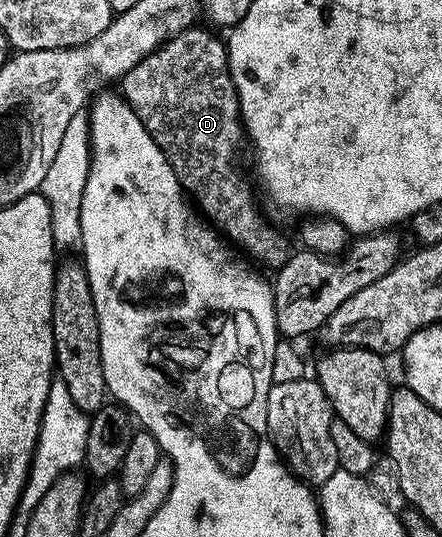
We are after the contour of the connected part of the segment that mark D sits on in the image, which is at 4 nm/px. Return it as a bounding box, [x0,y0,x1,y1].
[120,28,291,268]

